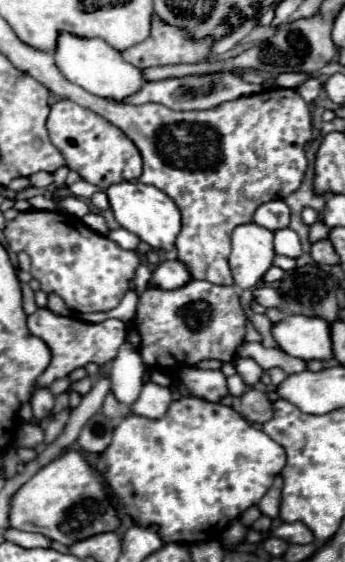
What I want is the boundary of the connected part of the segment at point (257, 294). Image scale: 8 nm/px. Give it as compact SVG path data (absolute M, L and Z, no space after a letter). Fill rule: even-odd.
M257 287L257 289L253 291L253 297L255 297L255 301L257 301L259 305L263 305L263 307L277 307L277 305L281 305L279 293L277 293L275 289L271 289L271 287Z

